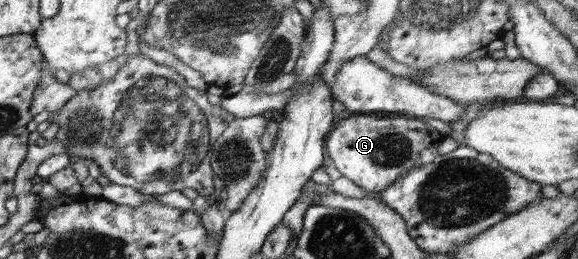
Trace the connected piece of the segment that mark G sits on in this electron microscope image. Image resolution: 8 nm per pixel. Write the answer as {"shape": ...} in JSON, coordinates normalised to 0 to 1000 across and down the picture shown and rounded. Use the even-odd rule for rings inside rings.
{"shape":[[[611,436],[602,456],[588,463],[580,498],[562,537],[564,591],[578,622],[576,637],[588,668],[626,722],[630,737],[657,741],[675,722],[687,691],[699,683],[709,656],[747,629],[758,606],[758,560],[772,521],[749,494],[727,452],[692,448],[690,456],[664,456],[656,436]]]}

